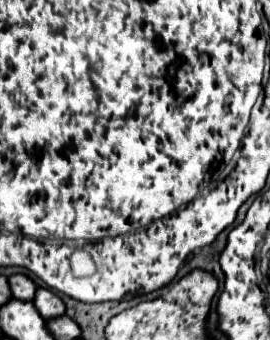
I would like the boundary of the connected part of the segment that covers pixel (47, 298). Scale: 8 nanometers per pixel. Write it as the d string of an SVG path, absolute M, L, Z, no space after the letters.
M39 288L37 294L35 294L35 300L33 300L35 308L39 310L41 316L45 316L45 320L53 320L57 316L63 316L65 314L65 304L59 296L55 296L51 290L47 288Z

